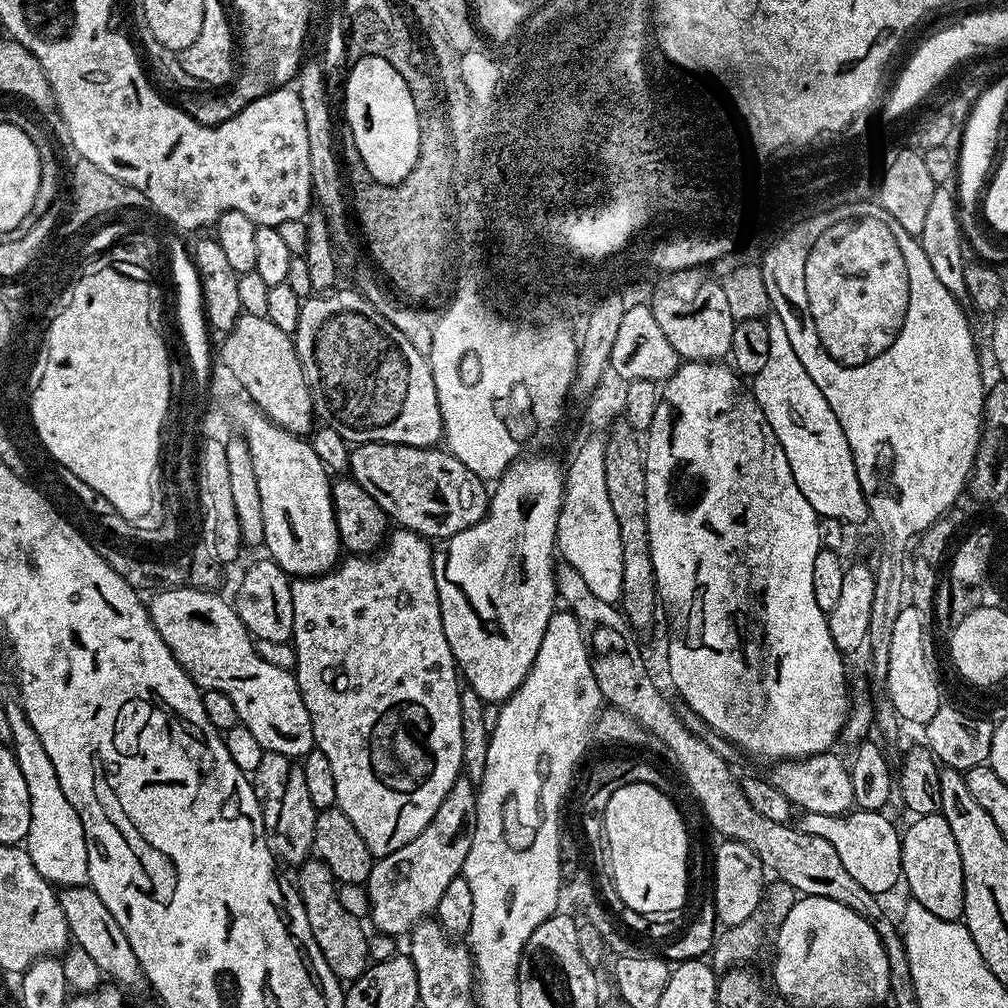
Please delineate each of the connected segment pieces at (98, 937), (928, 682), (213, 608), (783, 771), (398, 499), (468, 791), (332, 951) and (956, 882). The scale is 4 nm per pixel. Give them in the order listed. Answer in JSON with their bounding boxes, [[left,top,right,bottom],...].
[[58,886,145,990],[888,606,942,726],[147,586,316,758],[770,751,856,816],[349,443,490,540],[366,774,476,937],[298,858,370,982],[900,814,964,920]]

